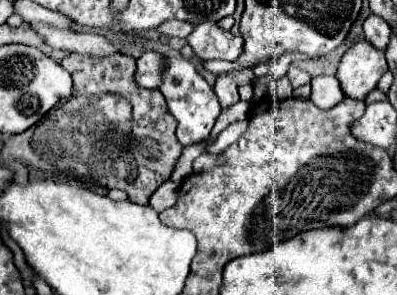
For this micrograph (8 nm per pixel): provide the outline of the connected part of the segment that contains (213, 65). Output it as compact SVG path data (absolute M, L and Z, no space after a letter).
M210 60L205 62L205 69L212 72L215 75L240 70L241 65L237 61L224 61L224 60Z

